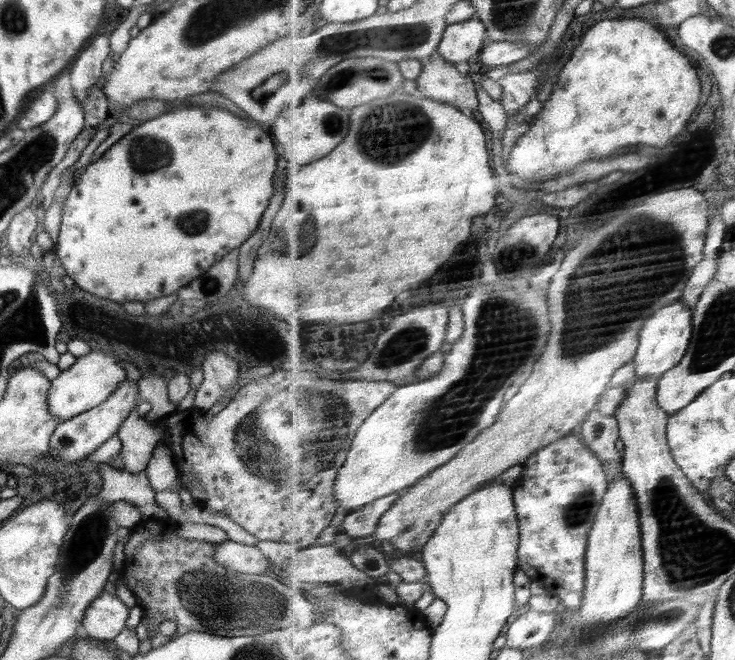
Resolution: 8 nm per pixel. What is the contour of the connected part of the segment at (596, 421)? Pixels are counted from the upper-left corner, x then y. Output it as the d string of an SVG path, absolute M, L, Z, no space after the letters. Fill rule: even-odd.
M596 408L585 421L581 436L601 459L611 482L624 474L624 451L618 450L621 427L616 417L605 416Z

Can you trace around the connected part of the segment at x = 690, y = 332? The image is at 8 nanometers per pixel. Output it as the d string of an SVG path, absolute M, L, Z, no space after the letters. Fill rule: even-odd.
M683 299L658 310L647 321L641 332L641 345L635 358L635 372L640 378L664 377L669 370L680 365L689 352L694 333L694 308Z

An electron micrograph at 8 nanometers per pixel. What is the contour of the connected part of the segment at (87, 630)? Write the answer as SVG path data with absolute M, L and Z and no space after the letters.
M103 591L86 608L81 632L96 640L112 640L126 626L129 612L116 594Z

